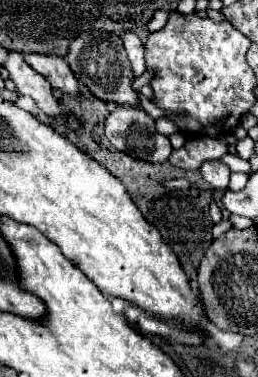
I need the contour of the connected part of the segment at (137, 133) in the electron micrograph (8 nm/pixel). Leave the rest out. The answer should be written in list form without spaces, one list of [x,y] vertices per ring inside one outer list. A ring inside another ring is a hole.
[[[115,106],[105,120],[105,136],[119,152],[137,160],[157,164],[173,152],[169,138],[155,130],[155,120],[135,106]]]

